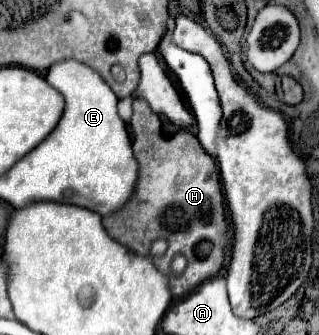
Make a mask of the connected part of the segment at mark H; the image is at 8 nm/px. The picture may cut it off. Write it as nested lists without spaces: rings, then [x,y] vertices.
[[[137,97],[133,101],[133,153],[139,161],[139,179],[133,197],[117,213],[103,217],[103,227],[109,237],[125,245],[137,255],[147,257],[149,245],[155,239],[165,239],[169,249],[163,257],[155,257],[153,265],[169,277],[171,259],[181,253],[187,257],[187,269],[181,277],[169,279],[169,289],[175,299],[185,297],[209,277],[215,277],[223,263],[225,251],[231,245],[229,223],[225,213],[225,199],[221,189],[221,177],[215,159],[199,145],[191,131],[179,129],[167,139],[163,123],[157,113]]]

